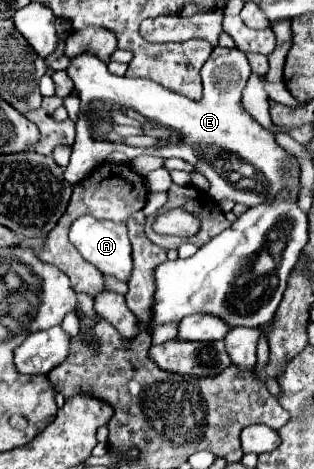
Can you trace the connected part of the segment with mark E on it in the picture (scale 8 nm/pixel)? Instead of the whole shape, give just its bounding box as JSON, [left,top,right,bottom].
[64,46,288,206]

